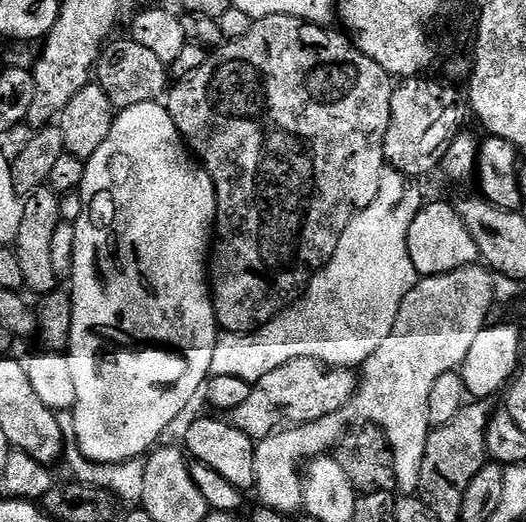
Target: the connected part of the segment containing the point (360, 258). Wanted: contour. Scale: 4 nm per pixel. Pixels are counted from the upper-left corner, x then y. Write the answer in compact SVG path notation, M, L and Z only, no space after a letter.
M393 169L383 170L376 201L372 201L372 205L368 205L368 209L361 211L348 229L344 229L340 245L336 245L336 253L332 253L326 266L311 279L300 298L258 331L251 331L248 335L219 334L212 353L211 372L240 377L240 381L253 385L260 381L260 377L272 373L272 369L280 369L280 365L288 365L288 361L296 361L300 357L315 359L327 367L361 368L392 333L392 325L404 297L408 297L420 278L412 265L412 257L408 257L408 229L416 213L424 206L422 191L414 183L417 182L409 175L401 175Z

